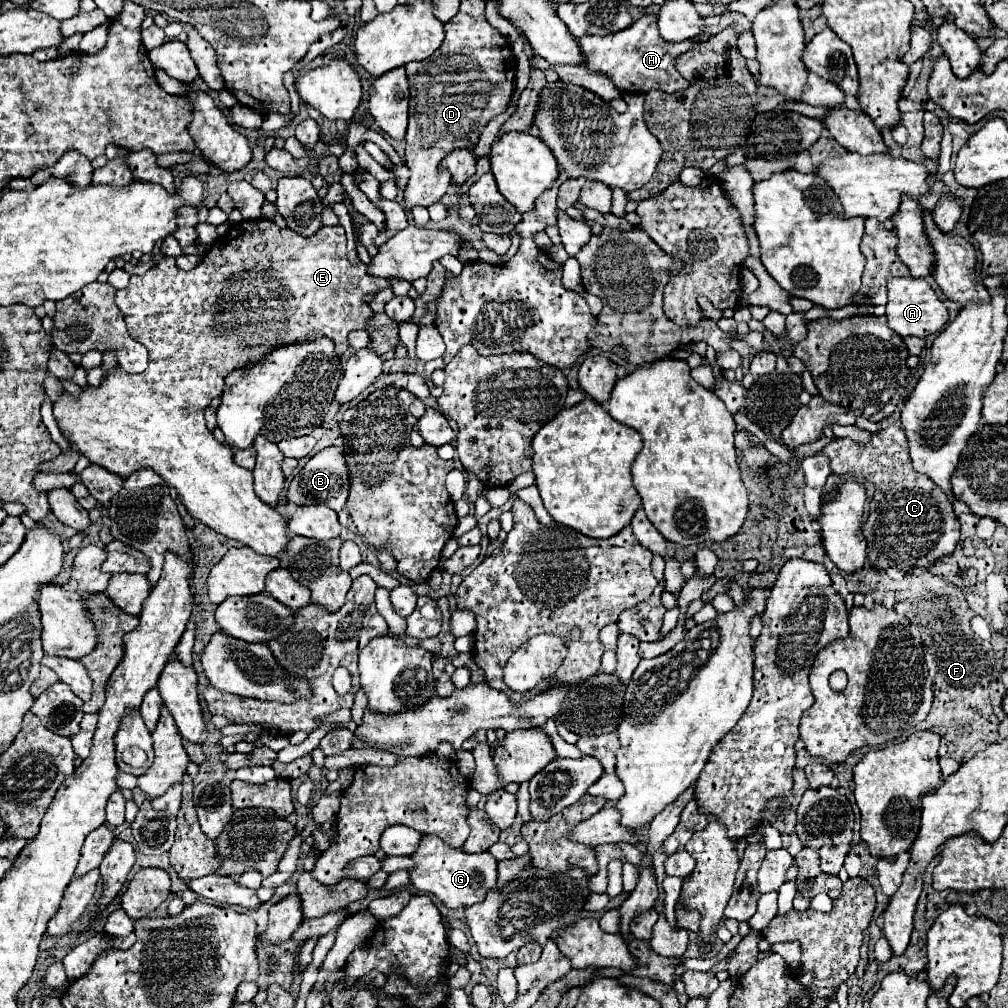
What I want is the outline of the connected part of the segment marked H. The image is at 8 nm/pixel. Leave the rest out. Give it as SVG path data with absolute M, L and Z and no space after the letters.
M654 14L642 16L636 20L630 28L610 34L610 36L582 36L578 38L578 46L584 56L584 66L590 72L602 72L606 74L614 86L622 94L646 94L648 90L664 90L668 94L674 94L678 90L684 90L688 82L680 76L676 70L676 54L682 50L680 44L668 46L668 42L658 34L656 30L658 18Z

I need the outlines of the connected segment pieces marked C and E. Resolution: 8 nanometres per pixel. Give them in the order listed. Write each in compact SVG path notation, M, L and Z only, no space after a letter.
M888 426L872 434L868 444L838 438L832 440L822 454L830 458L830 468L836 476L870 480L876 488L872 494L872 510L864 524L868 562L874 568L900 568L910 572L914 568L930 568L938 558L954 552L960 538L960 524L952 504L928 476L914 472L902 428Z
M258 218L258 220L248 220L248 222L240 222L240 224L234 224L230 226L230 230L218 238L212 248L208 250L208 254L204 254L202 262L190 270L190 272L184 272L180 270L176 264L174 264L174 258L168 258L164 256L156 266L152 266L144 276L130 276L130 284L128 288L124 290L118 290L116 292L116 306L122 310L124 314L124 320L126 320L126 326L128 326L128 332L132 338L136 338L136 342L140 342L142 346L148 348L148 354L150 354L150 364L148 364L148 370L142 372L142 374L126 374L122 372L120 368L112 374L108 374L102 384L98 388L92 388L88 386L86 390L82 390L80 394L80 400L74 400L72 396L68 396L66 392L58 398L58 402L54 404L54 418L58 422L58 428L62 430L62 434L70 440L70 444L76 444L78 450L92 462L92 464L98 464L102 468L106 468L108 472L112 474L118 474L122 478L128 478L134 470L142 470L142 468L152 468L156 470L156 474L160 474L168 486L176 488L178 492L178 498L182 500L182 504L186 506L188 514L192 514L194 518L198 518L200 522L204 522L206 526L210 526L212 530L224 534L226 538L232 538L232 540L238 540L250 548L254 548L258 554L264 554L264 556L276 556L280 558L282 552L286 550L286 544L288 544L288 526L284 522L284 518L278 514L278 510L270 508L268 504L264 504L256 494L254 494L254 478L252 478L252 472L250 470L244 470L240 468L234 460L232 460L232 450L224 444L220 444L212 432L206 428L206 420L204 420L204 410L208 406L208 400L216 398L222 394L224 390L224 378L228 372L236 370L238 366L246 366L248 362L254 362L254 360L260 360L264 354L268 354L270 350L278 348L278 346L284 346L284 344L292 344L294 340L300 340L302 336L308 336L310 332L322 332L324 336L332 338L334 344L336 344L336 354L344 354L348 350L348 332L352 330L360 330L360 328L366 328L366 320L374 314L370 310L370 306L362 300L364 294L370 294L370 292L380 292L384 290L388 284L388 280L380 280L380 278L374 278L374 276L368 276L366 274L366 266L364 264L358 264L358 266L352 266L346 258L346 245L347 239L344 234L344 228L342 226L324 226L322 230L318 230L318 234L314 234L312 238L304 238L304 236L298 236L296 232L292 232L290 228L280 228L276 226L274 222L266 220L266 218Z

